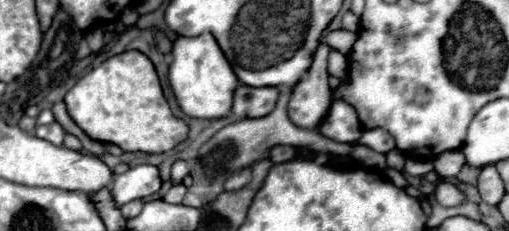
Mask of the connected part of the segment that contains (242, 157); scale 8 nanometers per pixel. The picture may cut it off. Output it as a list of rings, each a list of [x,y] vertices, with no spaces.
[[[283,90],[279,100],[277,100],[277,106],[271,114],[263,116],[263,118],[243,118],[235,124],[229,124],[225,128],[221,128],[207,144],[203,144],[201,152],[199,152],[199,158],[197,162],[193,164],[191,168],[191,176],[193,176],[193,186],[187,188],[187,194],[183,198],[183,204],[185,206],[191,206],[191,208],[203,208],[209,200],[215,200],[221,192],[223,192],[223,182],[233,174],[233,172],[239,172],[241,168],[249,166],[249,164],[255,164],[263,158],[267,158],[269,150],[277,144],[289,144],[289,146],[309,146],[309,148],[315,148],[317,152],[333,152],[333,154],[351,154],[355,156],[355,160],[359,160],[363,166],[367,168],[385,168],[385,154],[379,154],[367,146],[347,146],[347,144],[339,144],[339,142],[333,142],[325,136],[321,136],[317,130],[305,130],[305,128],[299,128],[295,126],[289,116],[287,116],[287,102],[289,102],[289,90]]]

